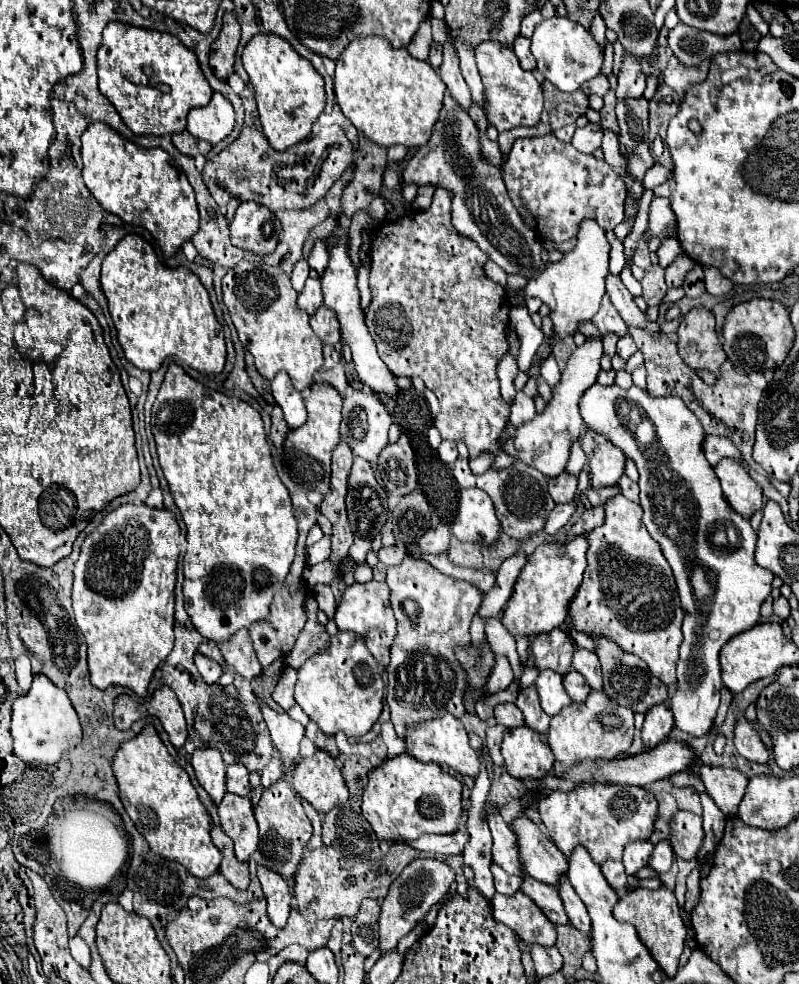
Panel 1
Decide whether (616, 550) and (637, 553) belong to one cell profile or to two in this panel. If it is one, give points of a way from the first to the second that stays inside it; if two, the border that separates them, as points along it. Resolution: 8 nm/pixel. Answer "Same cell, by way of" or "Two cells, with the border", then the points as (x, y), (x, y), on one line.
Same cell, by way of (626, 552)

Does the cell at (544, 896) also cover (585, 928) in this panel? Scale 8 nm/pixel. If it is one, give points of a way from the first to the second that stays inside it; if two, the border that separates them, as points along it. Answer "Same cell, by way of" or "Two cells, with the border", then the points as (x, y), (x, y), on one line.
Two cells, with the border (558, 888), (559, 897), (561, 898), (561, 901), (563, 901), (565, 911), (569, 916), (570, 924)

